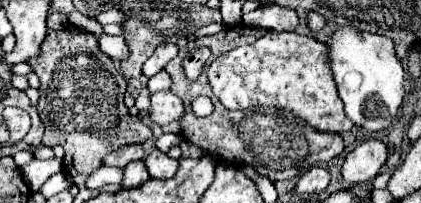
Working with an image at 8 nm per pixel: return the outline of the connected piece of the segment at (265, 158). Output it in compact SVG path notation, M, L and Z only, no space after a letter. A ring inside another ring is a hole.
M190 45L180 48L177 56L165 66L165 72L171 76L173 86L171 92L177 94L183 104L185 112L179 120L181 126L181 136L185 140L197 144L203 152L209 152L217 158L229 158L231 162L237 164L247 164L253 166L261 176L269 178L271 182L277 180L291 180L307 172L311 166L317 162L329 162L335 156L341 154L343 150L343 138L339 134L325 134L309 126L307 122L295 118L287 110L277 110L277 108L257 108L257 110L225 110L221 102L213 98L213 92L209 90L209 84L205 82L205 72L195 80L187 80L181 68L181 60L190 51ZM197 96L209 96L215 104L215 110L207 118L197 118L191 102Z

